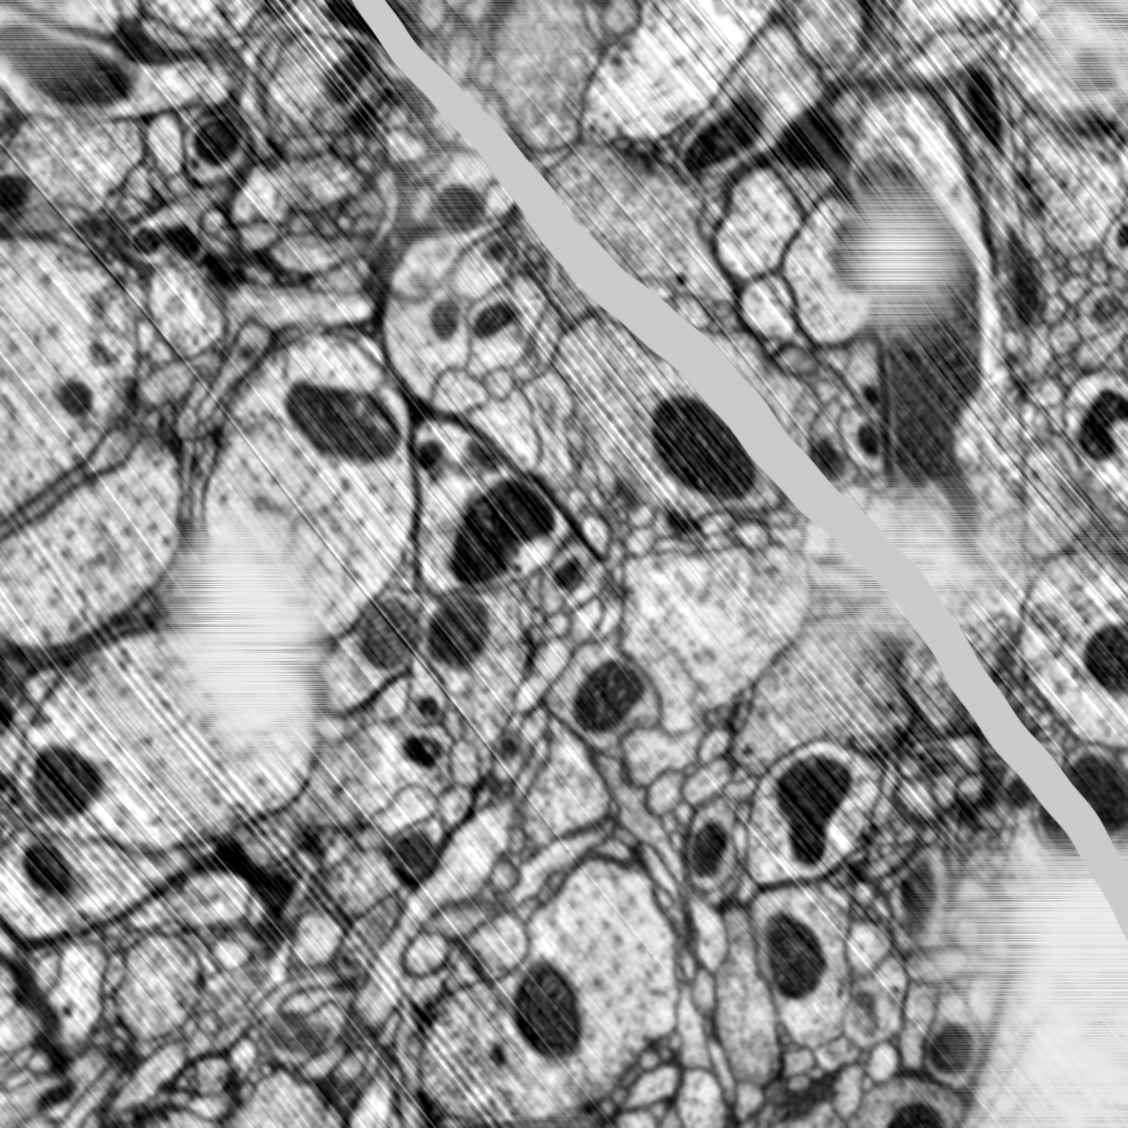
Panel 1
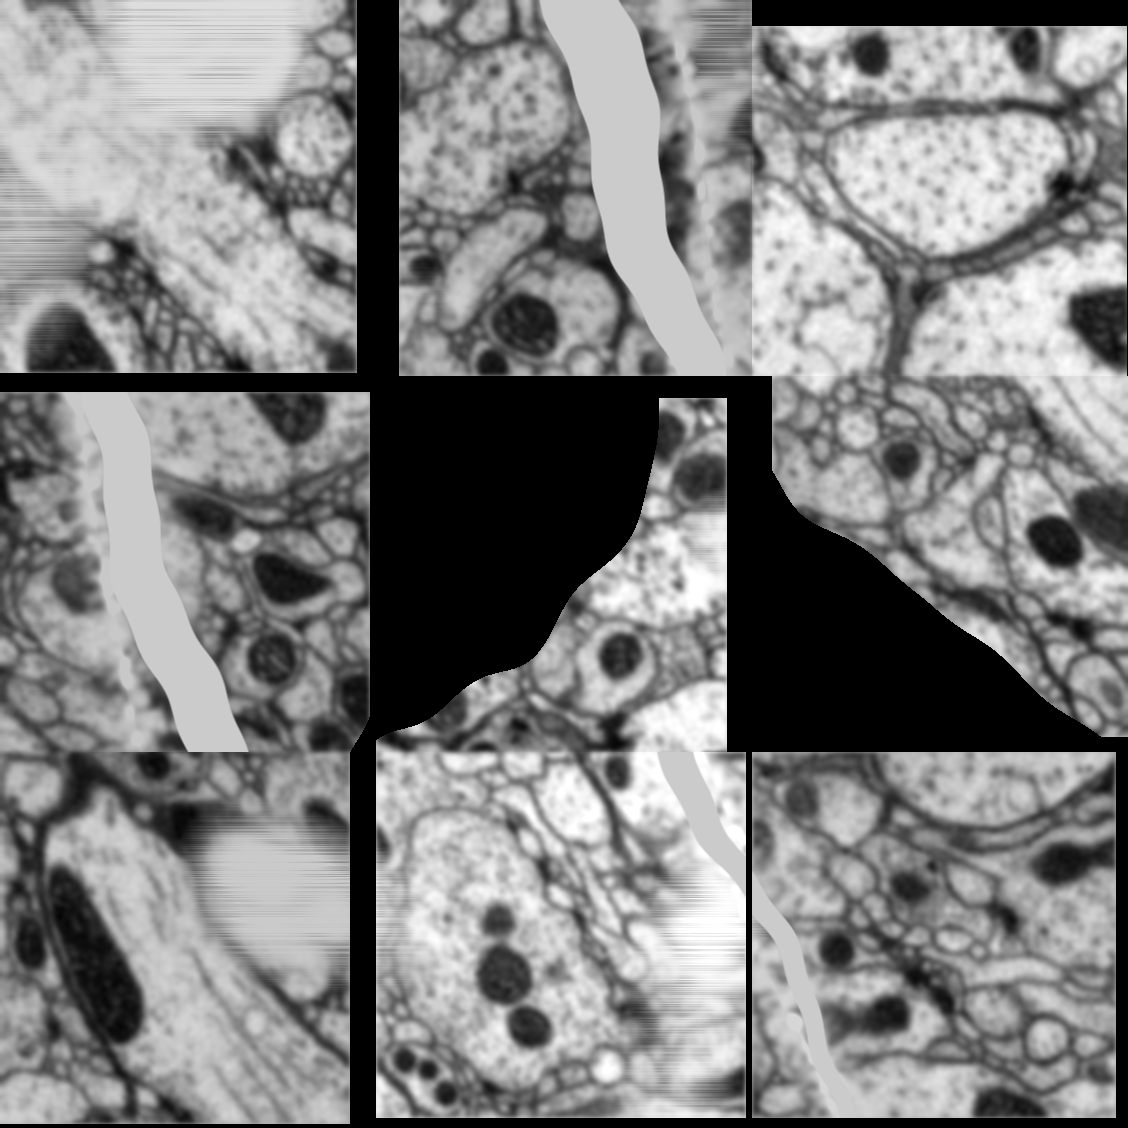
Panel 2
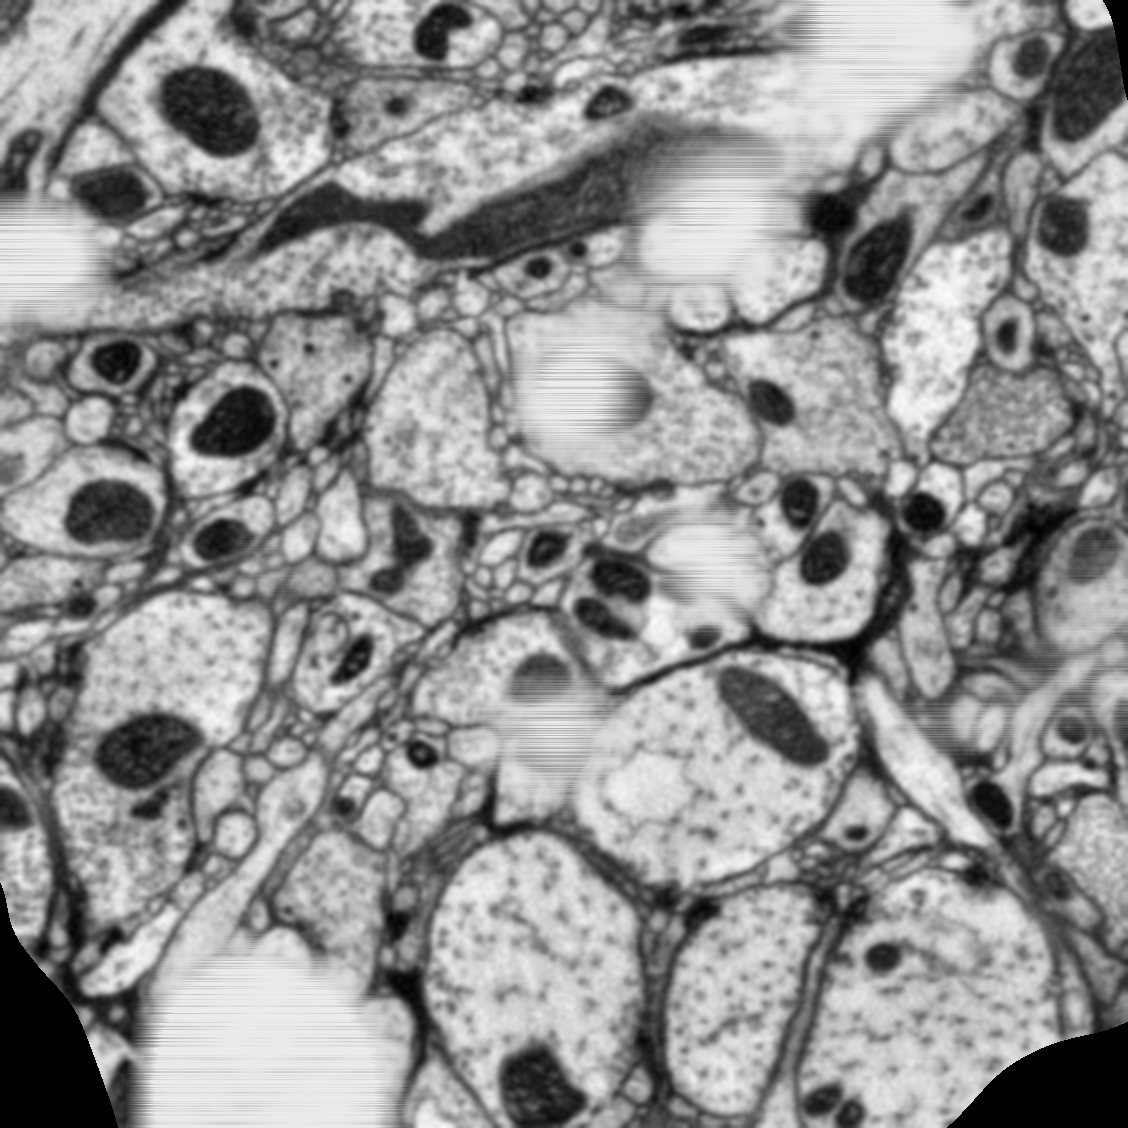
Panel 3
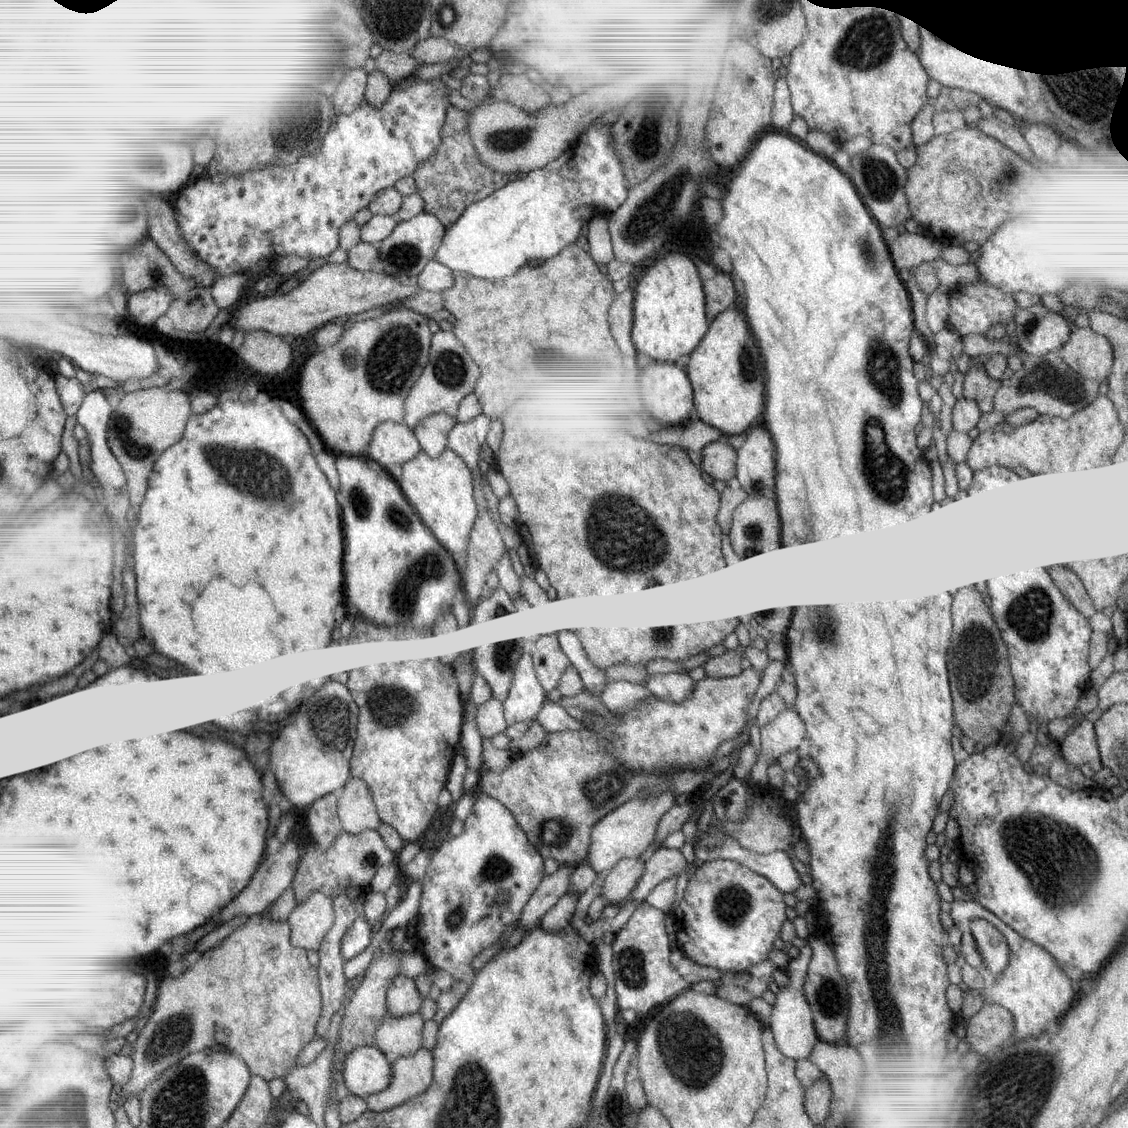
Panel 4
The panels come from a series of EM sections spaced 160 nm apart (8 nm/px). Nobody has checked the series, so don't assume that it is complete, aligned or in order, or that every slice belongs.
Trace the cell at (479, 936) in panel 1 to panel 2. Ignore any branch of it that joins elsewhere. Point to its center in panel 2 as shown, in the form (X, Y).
(1033, 1074)

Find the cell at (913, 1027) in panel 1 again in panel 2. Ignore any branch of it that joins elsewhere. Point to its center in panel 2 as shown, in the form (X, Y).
(32, 699)

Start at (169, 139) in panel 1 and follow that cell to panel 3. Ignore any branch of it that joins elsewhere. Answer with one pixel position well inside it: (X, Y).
(1052, 776)

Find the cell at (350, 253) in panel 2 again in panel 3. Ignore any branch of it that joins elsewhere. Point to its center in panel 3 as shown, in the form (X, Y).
(89, 419)

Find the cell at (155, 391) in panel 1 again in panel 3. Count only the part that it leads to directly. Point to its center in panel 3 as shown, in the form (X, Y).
(863, 810)

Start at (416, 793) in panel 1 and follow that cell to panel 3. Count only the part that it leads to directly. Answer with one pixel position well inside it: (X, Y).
(381, 813)

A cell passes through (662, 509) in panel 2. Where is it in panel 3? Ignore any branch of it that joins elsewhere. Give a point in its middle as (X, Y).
(1099, 490)

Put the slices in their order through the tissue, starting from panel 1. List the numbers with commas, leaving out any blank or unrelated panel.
1, 3, 4, 2

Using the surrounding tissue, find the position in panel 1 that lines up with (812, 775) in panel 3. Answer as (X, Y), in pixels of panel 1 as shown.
(262, 397)

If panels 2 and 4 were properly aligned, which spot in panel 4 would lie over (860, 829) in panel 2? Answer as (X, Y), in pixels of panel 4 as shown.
(324, 782)

